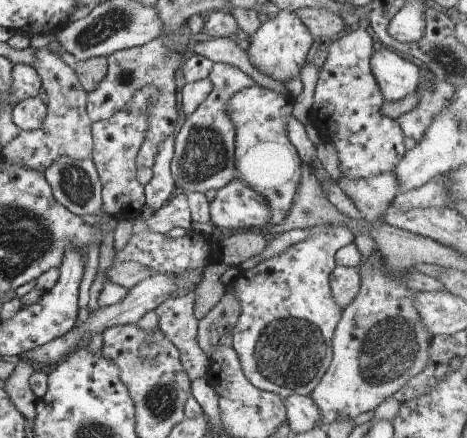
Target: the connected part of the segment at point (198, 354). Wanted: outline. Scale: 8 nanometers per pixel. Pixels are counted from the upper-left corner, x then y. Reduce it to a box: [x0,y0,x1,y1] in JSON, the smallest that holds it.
[155,291,211,382]

